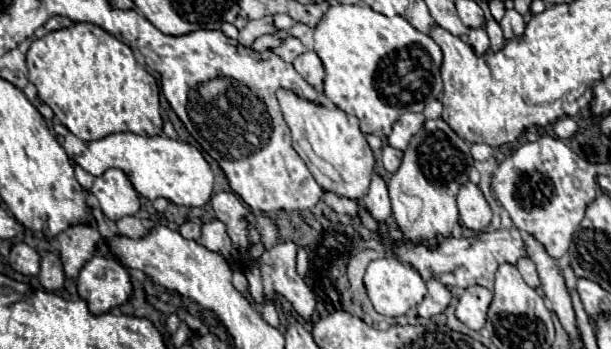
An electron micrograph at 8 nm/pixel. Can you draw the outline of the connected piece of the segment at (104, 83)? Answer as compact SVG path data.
M73 23L69 29L53 31L47 37L35 39L27 51L27 71L29 81L39 91L39 99L47 103L55 117L81 141L91 141L99 135L121 131L131 131L137 135L161 135L163 131L157 81L137 61L129 45L109 35L101 27L91 23Z

